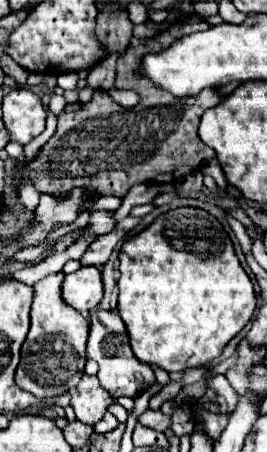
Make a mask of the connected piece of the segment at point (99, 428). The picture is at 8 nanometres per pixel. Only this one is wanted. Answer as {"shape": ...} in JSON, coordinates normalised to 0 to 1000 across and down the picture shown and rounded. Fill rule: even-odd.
{"shape":[[[397,914],[397,918],[375,927],[375,936],[352,940],[352,954],[360,954],[360,958],[404,958],[404,954],[427,954],[434,945],[442,945],[434,923],[412,918],[412,914]]]}

